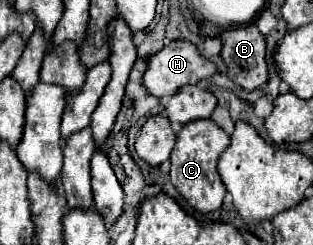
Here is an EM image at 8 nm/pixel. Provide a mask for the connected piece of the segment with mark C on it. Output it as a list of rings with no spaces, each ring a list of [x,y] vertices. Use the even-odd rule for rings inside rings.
[[[197,119],[195,123],[187,123],[177,135],[175,149],[169,157],[171,183],[187,199],[187,203],[199,213],[217,211],[223,203],[225,185],[221,181],[221,175],[217,173],[217,159],[227,149],[227,145],[229,145],[229,135],[211,119]]]

